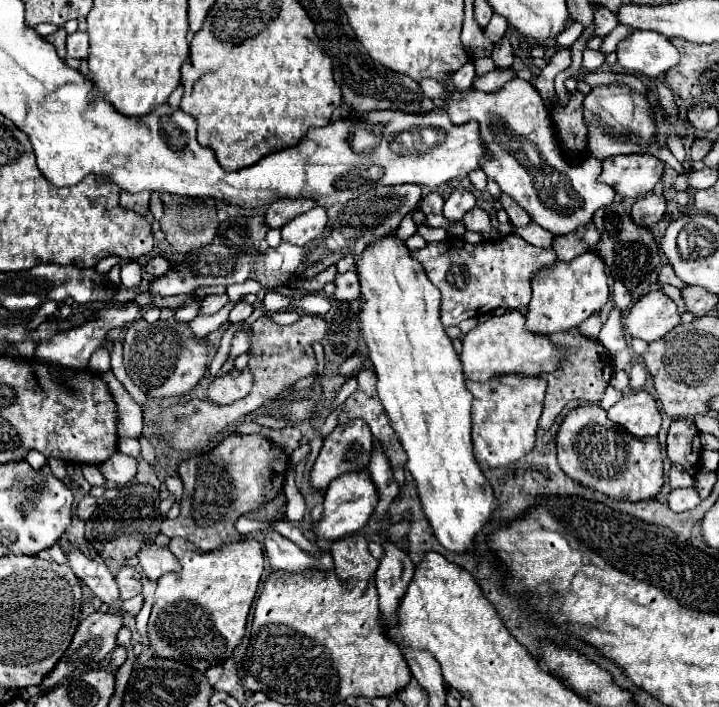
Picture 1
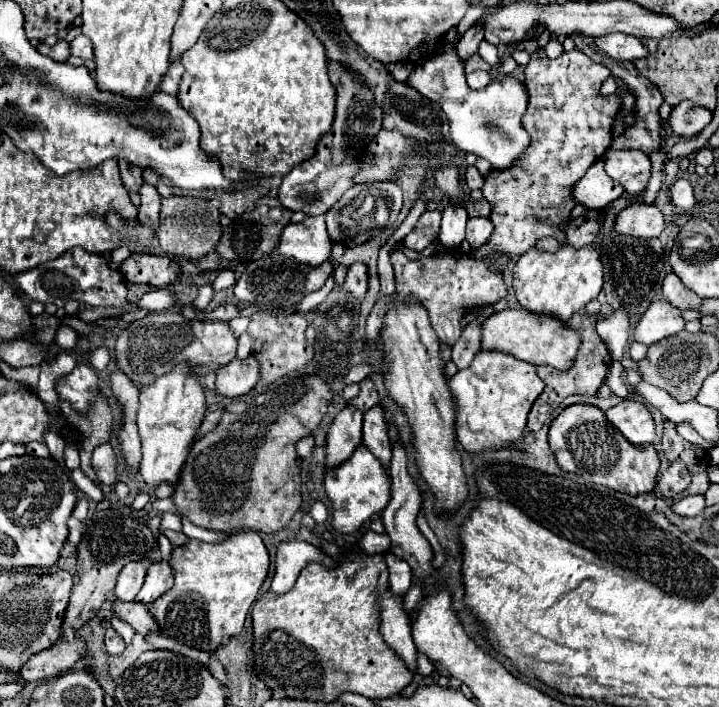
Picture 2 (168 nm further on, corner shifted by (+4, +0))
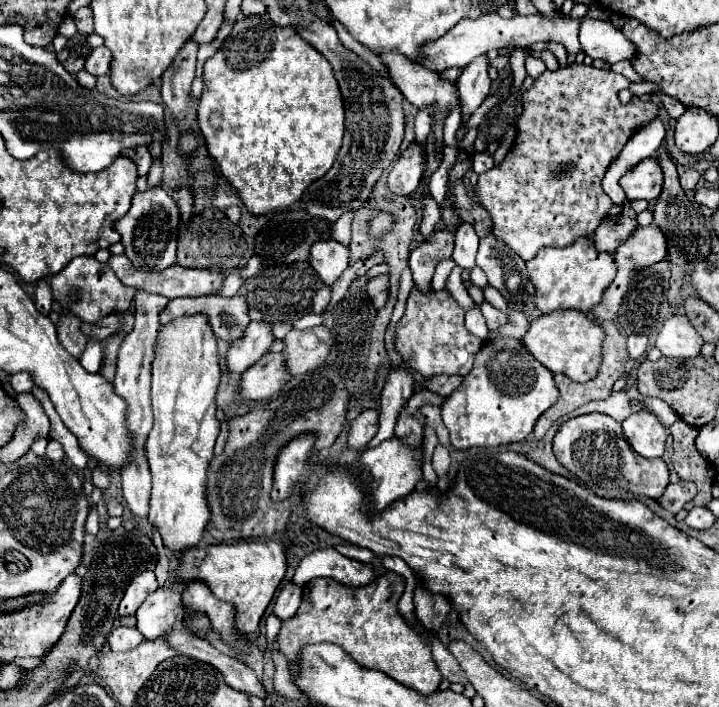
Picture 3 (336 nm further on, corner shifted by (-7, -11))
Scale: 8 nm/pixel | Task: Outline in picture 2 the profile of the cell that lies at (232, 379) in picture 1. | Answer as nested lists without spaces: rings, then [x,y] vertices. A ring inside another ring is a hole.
[[[255,356],[245,360],[231,360],[227,366],[217,370],[217,392],[227,398],[247,394],[259,380],[259,362]]]

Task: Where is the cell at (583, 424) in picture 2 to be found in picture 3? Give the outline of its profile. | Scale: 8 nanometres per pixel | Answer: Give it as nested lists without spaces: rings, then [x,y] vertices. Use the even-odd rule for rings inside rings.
[[[588,413],[562,423],[554,437],[556,459],[590,489],[624,489],[634,495],[660,499],[668,487],[668,465],[664,459],[644,459],[628,445],[622,427],[608,415]]]

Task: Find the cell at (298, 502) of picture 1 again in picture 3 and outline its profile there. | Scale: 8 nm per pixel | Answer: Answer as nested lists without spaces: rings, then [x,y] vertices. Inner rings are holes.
[[[324,547],[304,557],[294,573],[294,579],[300,585],[314,577],[330,577],[348,587],[362,587],[378,577],[378,569],[370,563],[348,559],[332,547]]]

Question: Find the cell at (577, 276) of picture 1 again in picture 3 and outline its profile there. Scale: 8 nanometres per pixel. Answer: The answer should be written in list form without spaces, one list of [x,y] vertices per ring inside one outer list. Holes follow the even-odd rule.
[[[580,239],[570,247],[544,247],[538,255],[526,263],[528,279],[532,281],[536,293],[534,303],[542,313],[552,313],[558,309],[574,309],[582,313],[590,313],[596,303],[600,303],[604,291],[612,283],[616,275],[616,265],[610,253],[598,253],[594,249],[592,239]]]

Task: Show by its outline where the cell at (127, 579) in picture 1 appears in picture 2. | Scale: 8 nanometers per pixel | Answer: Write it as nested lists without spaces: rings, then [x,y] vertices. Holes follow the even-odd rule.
[[[129,562],[121,570],[121,576],[117,578],[115,598],[119,602],[131,602],[137,596],[137,592],[141,590],[143,580],[145,580],[145,566],[141,562]]]

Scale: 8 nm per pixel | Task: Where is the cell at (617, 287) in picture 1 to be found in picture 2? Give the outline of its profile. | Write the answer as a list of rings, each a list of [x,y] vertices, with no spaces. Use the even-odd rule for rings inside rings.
[[[613,312],[607,316],[607,320],[601,320],[597,324],[597,332],[601,340],[607,344],[613,360],[621,360],[625,354],[625,348],[629,346],[629,316],[623,312]]]

